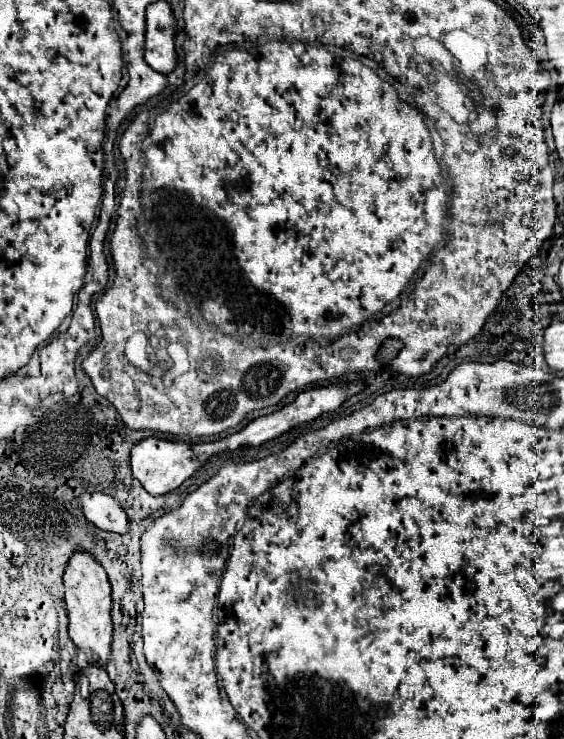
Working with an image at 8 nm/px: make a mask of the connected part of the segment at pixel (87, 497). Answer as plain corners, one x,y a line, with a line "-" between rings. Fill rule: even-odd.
81,493
77,497
77,503
89,523
103,531
113,533
125,533
127,531
127,515
125,511
113,501
107,493

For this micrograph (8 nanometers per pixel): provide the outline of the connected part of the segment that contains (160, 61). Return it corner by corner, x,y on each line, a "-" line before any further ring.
165,1
151,3
147,7
147,31
145,31
145,63
167,75
175,69
175,17

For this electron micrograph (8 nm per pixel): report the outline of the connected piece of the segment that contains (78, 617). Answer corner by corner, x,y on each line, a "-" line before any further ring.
75,551
67,561
63,583
71,641
81,651
85,651
89,663
105,665
109,659
113,627
111,627
111,587
103,565
99,565
99,561
95,561
93,555
87,555
87,551

